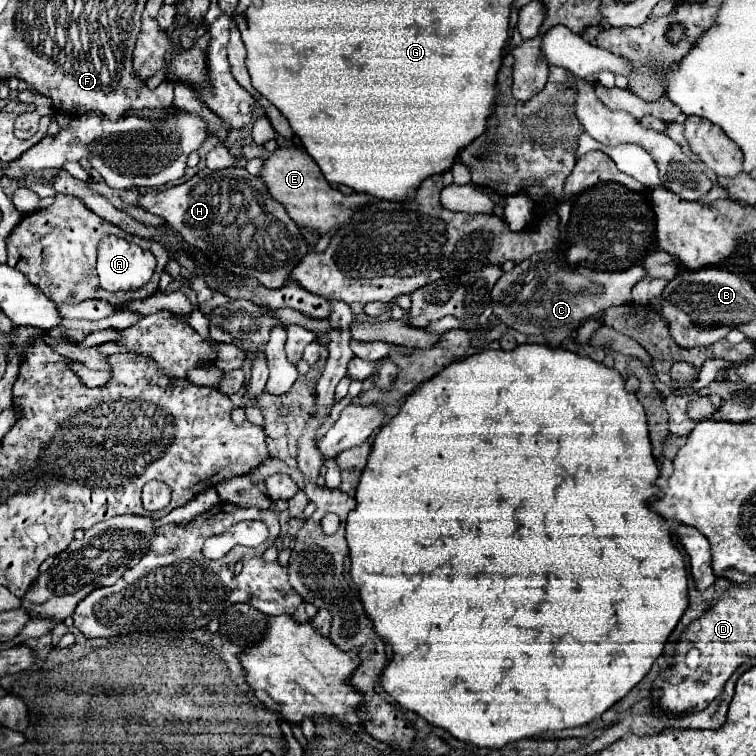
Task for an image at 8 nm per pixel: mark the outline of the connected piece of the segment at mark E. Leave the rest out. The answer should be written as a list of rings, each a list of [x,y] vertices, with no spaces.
[[[277,149],[265,159],[259,177],[267,185],[269,197],[281,203],[297,225],[307,227],[319,235],[325,235],[335,227],[343,227],[351,215],[367,201],[367,195],[363,193],[353,193],[347,197],[333,189],[325,181],[319,165],[303,149]]]

